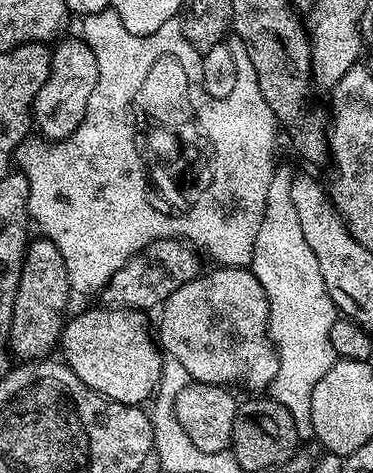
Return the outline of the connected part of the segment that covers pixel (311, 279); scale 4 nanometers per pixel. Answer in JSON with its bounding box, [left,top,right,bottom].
[248,164,339,375]

